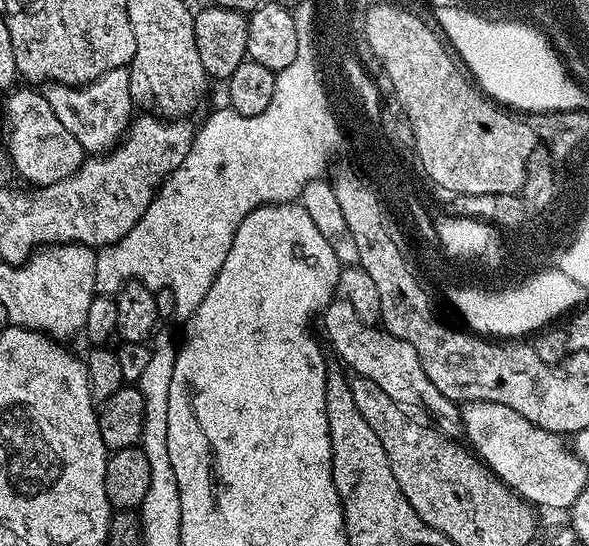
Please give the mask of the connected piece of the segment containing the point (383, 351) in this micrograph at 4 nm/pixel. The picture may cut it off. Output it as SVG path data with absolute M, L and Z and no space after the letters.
M343 297L330 302L323 312L324 318L325 334L329 337L334 352L338 354L334 355L356 377L379 384L379 388L383 388L383 392L387 392L387 396L391 396L391 400L402 408L414 406L417 410L426 410L433 417L432 425L445 437L454 440L462 437L461 411L458 403L443 396L443 392L439 392L439 388L435 388L435 384L427 380L427 372L423 372L423 364L415 348L411 348L407 340L399 340L399 336L389 333L380 325L366 324L359 312L355 312L355 308Z

